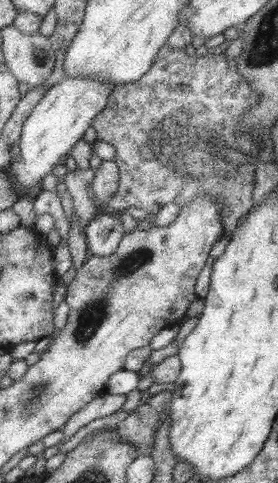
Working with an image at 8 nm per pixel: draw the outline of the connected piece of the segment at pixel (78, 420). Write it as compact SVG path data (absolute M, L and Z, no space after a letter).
M107 392L91 399L84 407L78 408L78 411L75 411L66 420L62 430L60 430L63 432L62 439L70 439L80 427L99 416L115 413L124 405L124 401L126 401L126 395L110 395Z

